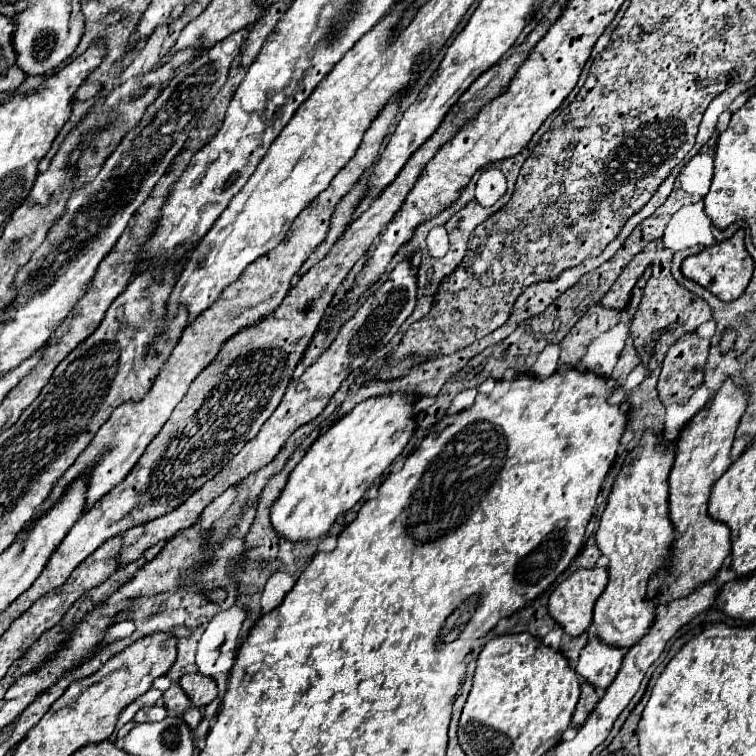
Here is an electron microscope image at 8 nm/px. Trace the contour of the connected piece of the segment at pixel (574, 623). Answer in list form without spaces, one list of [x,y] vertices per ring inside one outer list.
[[[590,568],[590,570],[576,570],[572,576],[568,576],[564,582],[560,582],[550,600],[548,600],[548,612],[550,616],[562,626],[562,630],[570,636],[580,636],[588,630],[592,624],[592,610],[598,596],[604,592],[608,584],[608,570],[606,568]]]

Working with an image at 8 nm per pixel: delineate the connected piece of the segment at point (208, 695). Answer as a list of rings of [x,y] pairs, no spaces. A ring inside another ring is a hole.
[[[186,674],[180,678],[180,686],[196,708],[204,708],[218,696],[216,682],[202,674]]]

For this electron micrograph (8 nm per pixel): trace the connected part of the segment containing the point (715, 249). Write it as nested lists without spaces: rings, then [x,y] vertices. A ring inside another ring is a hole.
[[[738,230],[730,240],[714,244],[710,248],[704,248],[700,254],[688,256],[682,262],[682,274],[686,278],[704,286],[708,292],[712,292],[716,298],[720,298],[724,302],[736,300],[746,290],[746,286],[752,278],[752,270],[754,270],[754,262],[744,248],[744,232],[742,230]]]

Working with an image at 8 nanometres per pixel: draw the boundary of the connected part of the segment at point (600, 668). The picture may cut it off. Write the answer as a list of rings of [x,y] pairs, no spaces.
[[[592,640],[582,648],[576,672],[592,686],[608,688],[620,670],[624,654],[626,650],[614,650],[612,646],[602,646],[602,642]]]

